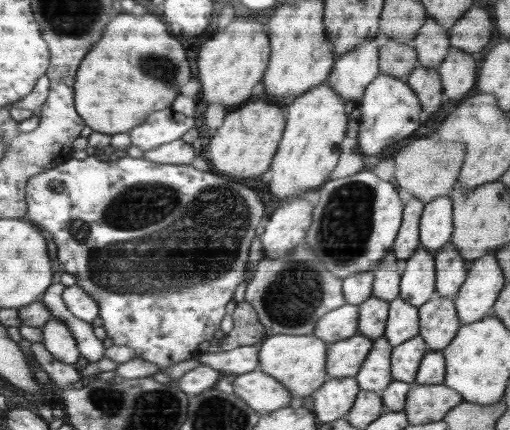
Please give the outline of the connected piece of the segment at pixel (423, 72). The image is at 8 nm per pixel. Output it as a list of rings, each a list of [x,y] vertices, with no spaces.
[[[416,65],[406,80],[416,93],[422,106],[420,121],[426,121],[440,109],[440,97],[443,93],[443,82],[436,69]]]

